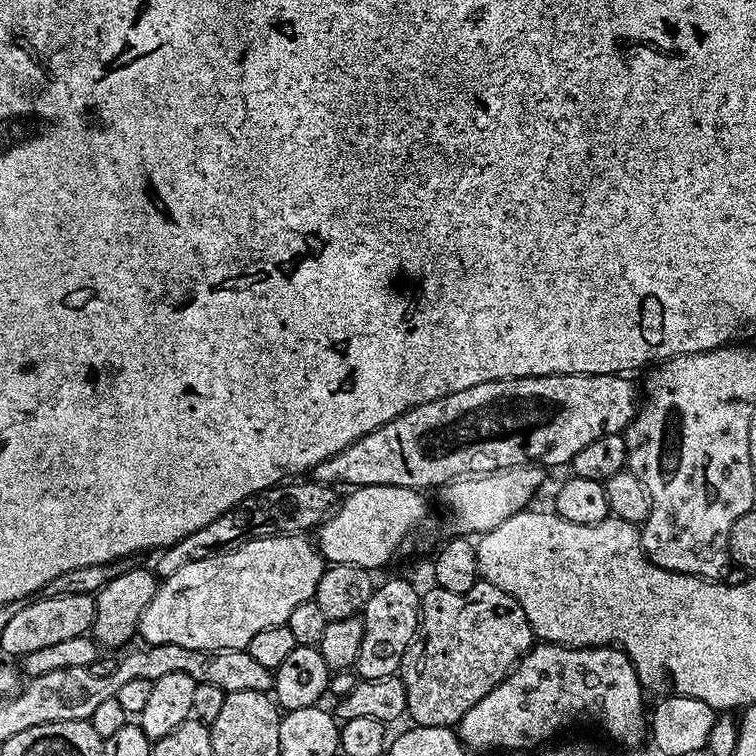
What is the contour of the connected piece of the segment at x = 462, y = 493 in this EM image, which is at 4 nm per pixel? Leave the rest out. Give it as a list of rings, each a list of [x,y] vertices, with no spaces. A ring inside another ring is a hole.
[[[539,463],[523,464],[516,468],[486,471],[483,474],[468,474],[451,480],[440,489],[440,504],[448,515],[448,524],[457,536],[475,537],[502,526],[506,518],[525,511],[532,495],[544,484],[545,469]]]

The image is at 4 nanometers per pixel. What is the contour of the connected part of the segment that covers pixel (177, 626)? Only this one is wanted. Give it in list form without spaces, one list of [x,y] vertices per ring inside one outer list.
[[[293,534],[247,540],[238,550],[214,554],[214,558],[202,558],[202,562],[190,562],[190,566],[182,566],[182,570],[163,577],[140,619],[139,639],[144,639],[145,645],[169,644],[206,652],[247,649],[254,634],[270,630],[270,626],[287,624],[297,606],[315,597],[326,561],[319,547],[308,539],[307,535]]]

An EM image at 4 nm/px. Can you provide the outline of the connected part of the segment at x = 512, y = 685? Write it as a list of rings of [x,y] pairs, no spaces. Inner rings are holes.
[[[533,643],[532,647],[517,663],[515,668],[500,684],[490,690],[488,696],[472,706],[459,722],[458,735],[465,748],[476,752],[492,752],[495,748],[536,748],[543,740],[548,740],[559,728],[568,728],[571,724],[600,724],[600,728],[612,740],[625,744],[628,748],[636,748],[643,740],[646,740],[646,710],[644,714],[644,696],[640,686],[640,679],[630,662],[630,658],[621,648],[615,646],[601,646],[598,648],[567,648],[561,644]]]

